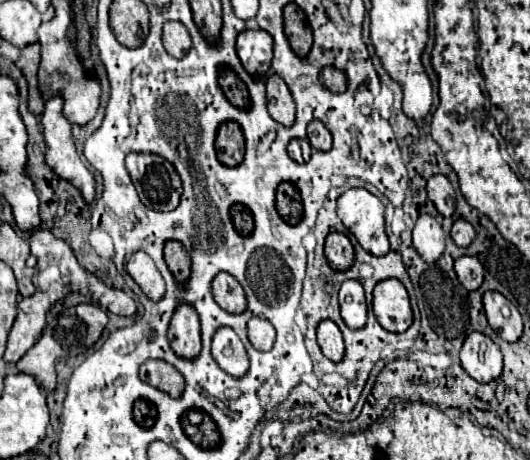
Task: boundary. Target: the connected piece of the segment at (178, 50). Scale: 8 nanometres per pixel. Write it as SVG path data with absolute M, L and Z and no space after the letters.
M168 21L168 23L164 23L162 45L164 45L164 49L166 49L172 57L176 57L176 59L184 57L184 55L190 51L190 47L192 47L188 29L186 29L182 23L178 23L178 21Z

